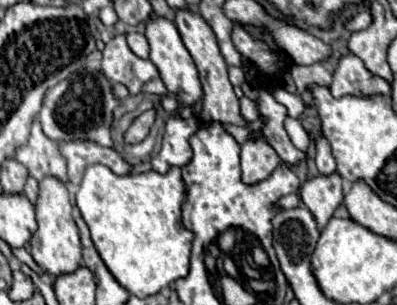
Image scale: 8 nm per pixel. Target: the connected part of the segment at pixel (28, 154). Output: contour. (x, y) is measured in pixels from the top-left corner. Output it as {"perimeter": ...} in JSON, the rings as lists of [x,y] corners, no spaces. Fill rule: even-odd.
{"perimeter":[[[38,121],[32,125],[28,143],[16,151],[16,161],[20,161],[36,181],[42,181],[44,177],[56,177],[64,185],[68,183],[66,161],[60,157],[56,143],[42,133]]]}

